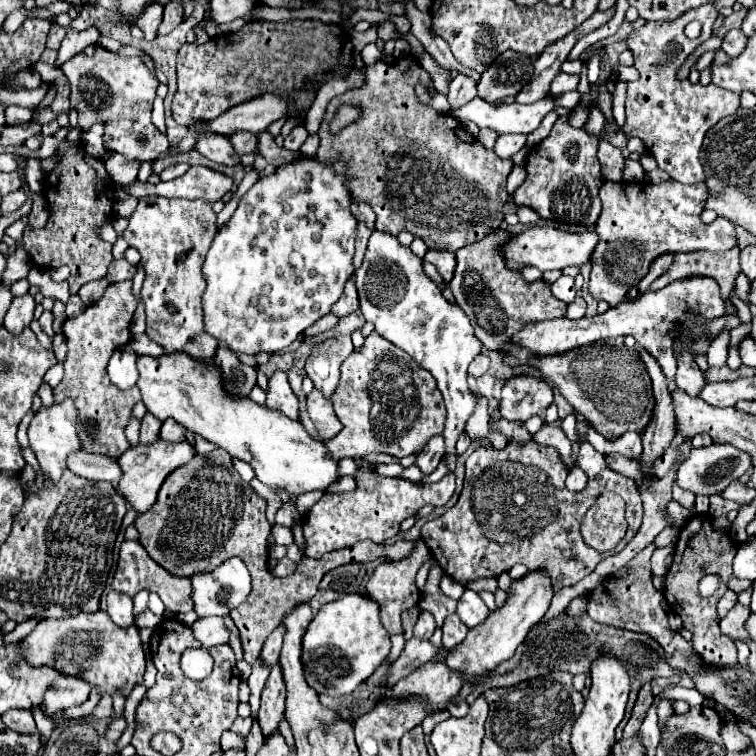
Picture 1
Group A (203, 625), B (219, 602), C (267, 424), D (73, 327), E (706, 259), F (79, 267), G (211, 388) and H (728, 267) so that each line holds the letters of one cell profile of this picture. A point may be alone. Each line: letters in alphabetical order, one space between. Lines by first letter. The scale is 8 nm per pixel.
A
B
C G
D
E H
F

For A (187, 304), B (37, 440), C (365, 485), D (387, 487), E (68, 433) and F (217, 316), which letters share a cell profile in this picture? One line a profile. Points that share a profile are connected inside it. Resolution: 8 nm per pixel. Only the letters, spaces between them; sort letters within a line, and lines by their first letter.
A
B E
C D
F

